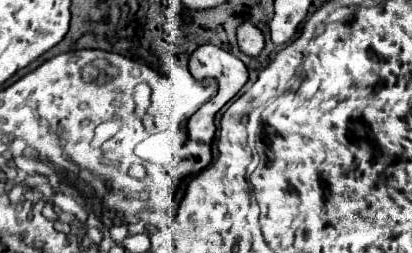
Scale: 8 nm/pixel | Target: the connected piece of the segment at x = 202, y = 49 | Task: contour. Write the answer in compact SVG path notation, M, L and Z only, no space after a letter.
M202 44L192 52L190 72L198 80L202 78L218 80L218 92L206 104L226 106L248 82L248 68L244 66L244 62L212 44Z

